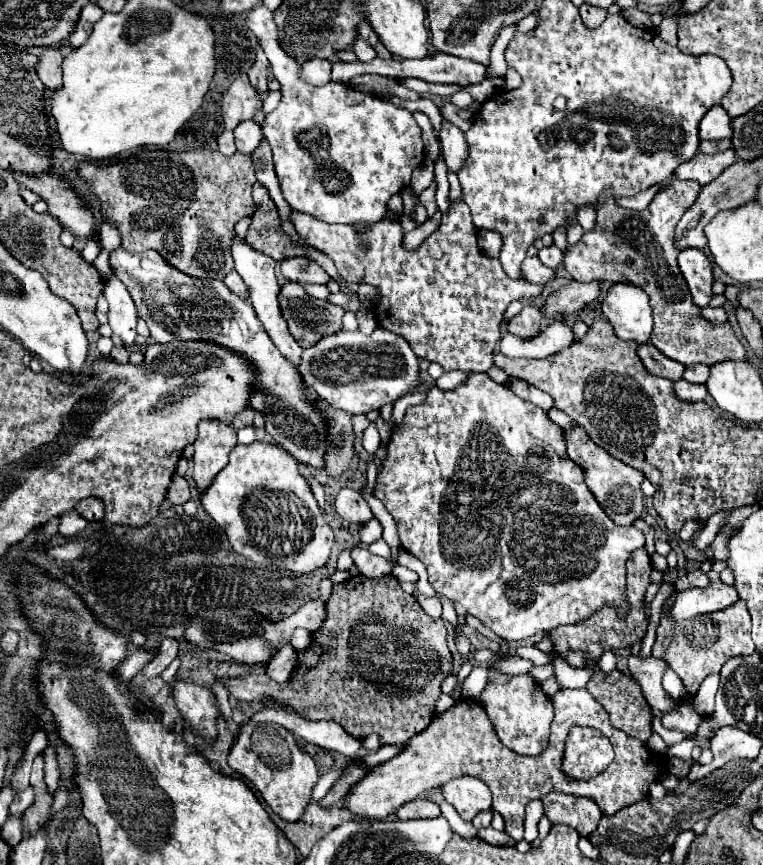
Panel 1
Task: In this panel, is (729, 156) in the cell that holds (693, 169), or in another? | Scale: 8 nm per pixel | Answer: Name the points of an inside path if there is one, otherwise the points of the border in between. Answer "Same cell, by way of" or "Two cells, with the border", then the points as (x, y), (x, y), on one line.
Same cell, by way of (711, 163)

